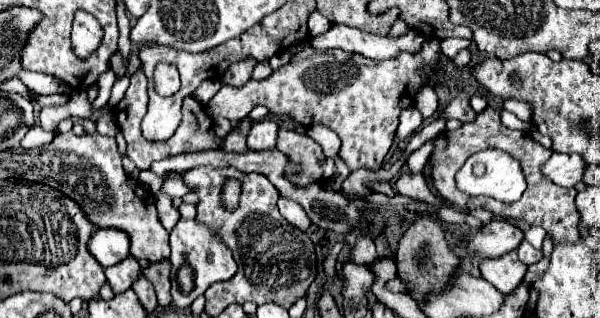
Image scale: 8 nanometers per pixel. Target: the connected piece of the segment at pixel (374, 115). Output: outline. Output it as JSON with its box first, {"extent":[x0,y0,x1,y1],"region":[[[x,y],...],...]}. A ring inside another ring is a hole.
{"extent":[205,39,437,171],"region":[[[437,39],[423,43],[423,49],[415,55],[401,51],[395,57],[381,61],[373,61],[357,53],[345,53],[335,49],[317,51],[315,47],[305,47],[297,51],[287,65],[279,67],[263,81],[249,79],[240,88],[222,84],[211,104],[205,107],[205,112],[212,119],[222,117],[236,123],[245,119],[255,105],[265,105],[269,113],[291,115],[293,121],[305,127],[323,123],[339,135],[343,155],[353,155],[353,163],[347,163],[351,171],[363,167],[377,171],[381,169],[381,163],[393,143],[399,111],[413,103],[407,99],[409,91],[413,89],[413,83],[417,95],[417,91],[425,85],[421,71],[433,69],[437,57]]]}

